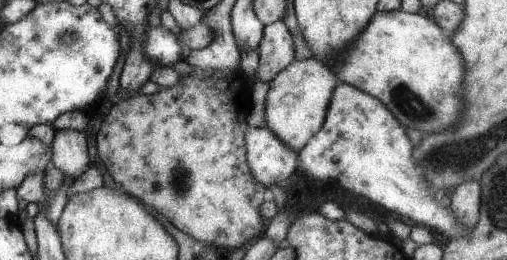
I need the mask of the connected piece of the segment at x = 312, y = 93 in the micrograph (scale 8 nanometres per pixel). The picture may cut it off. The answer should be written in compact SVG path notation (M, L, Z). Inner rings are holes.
M309 57L291 61L270 80L269 85L265 98L265 127L288 149L298 153L321 128L332 90L337 86L335 79L327 65Z

